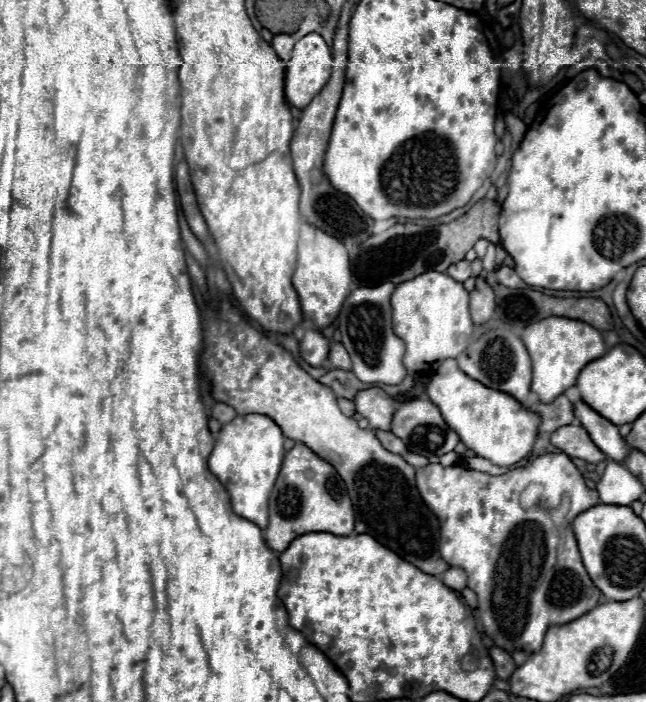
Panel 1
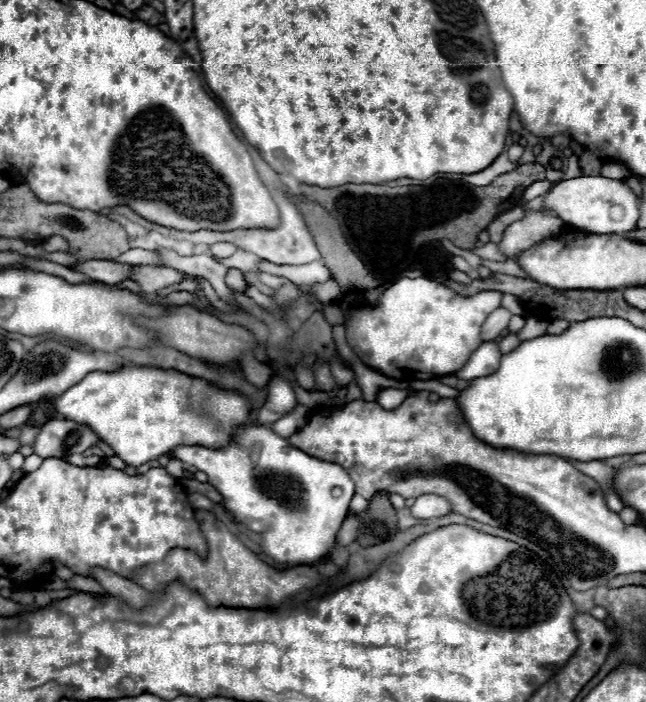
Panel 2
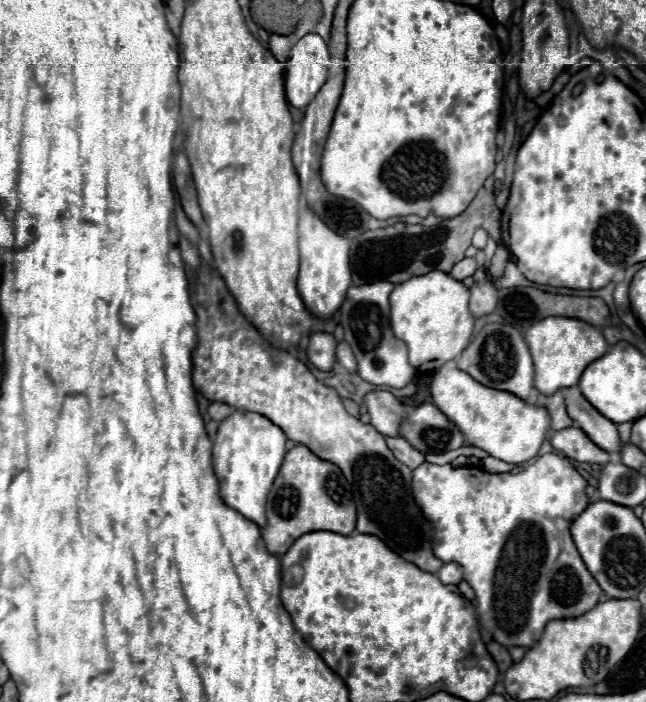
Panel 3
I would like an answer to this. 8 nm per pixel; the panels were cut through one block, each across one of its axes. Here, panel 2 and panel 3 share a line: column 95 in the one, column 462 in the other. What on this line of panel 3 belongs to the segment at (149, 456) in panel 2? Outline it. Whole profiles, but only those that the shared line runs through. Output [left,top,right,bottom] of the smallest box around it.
[432,360,550,464]

